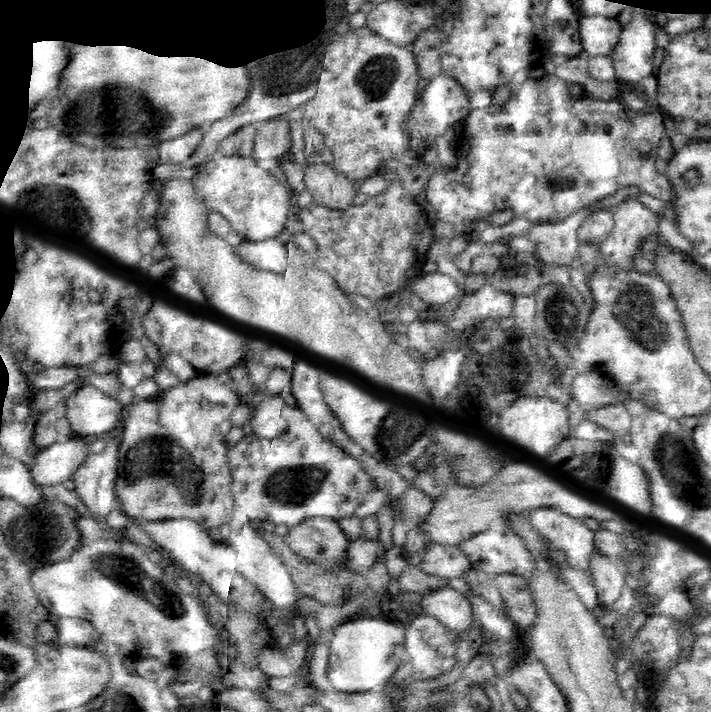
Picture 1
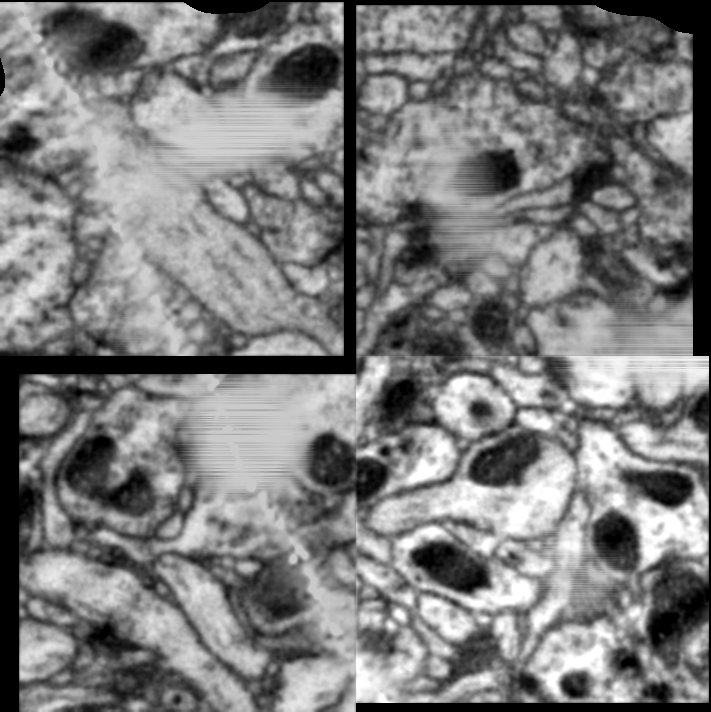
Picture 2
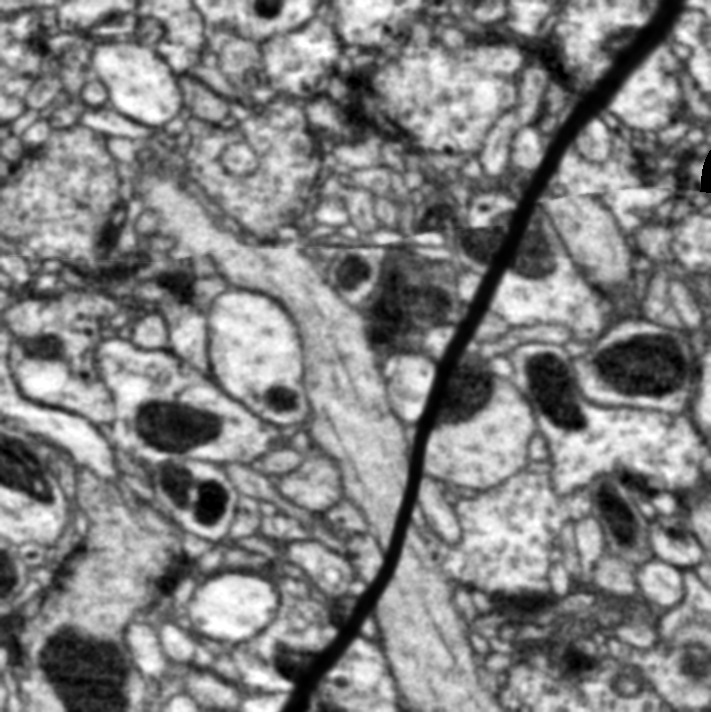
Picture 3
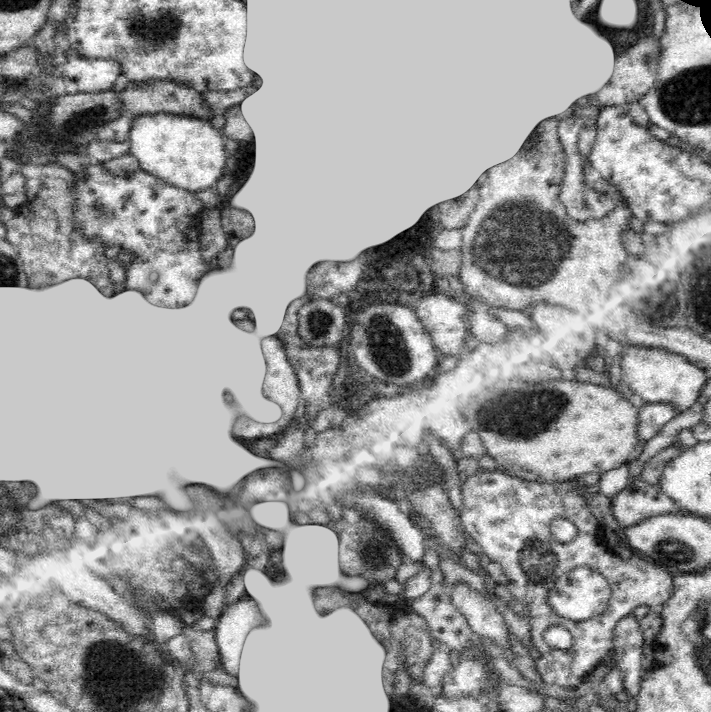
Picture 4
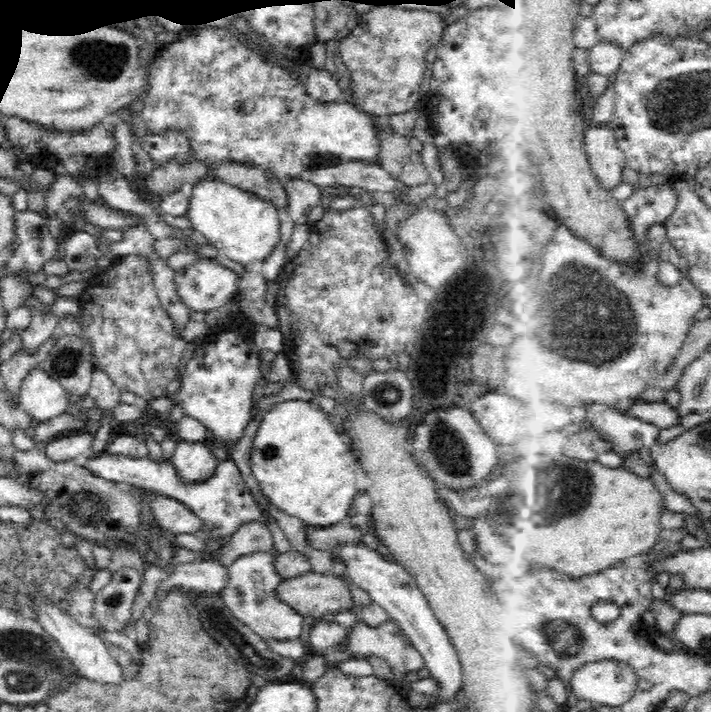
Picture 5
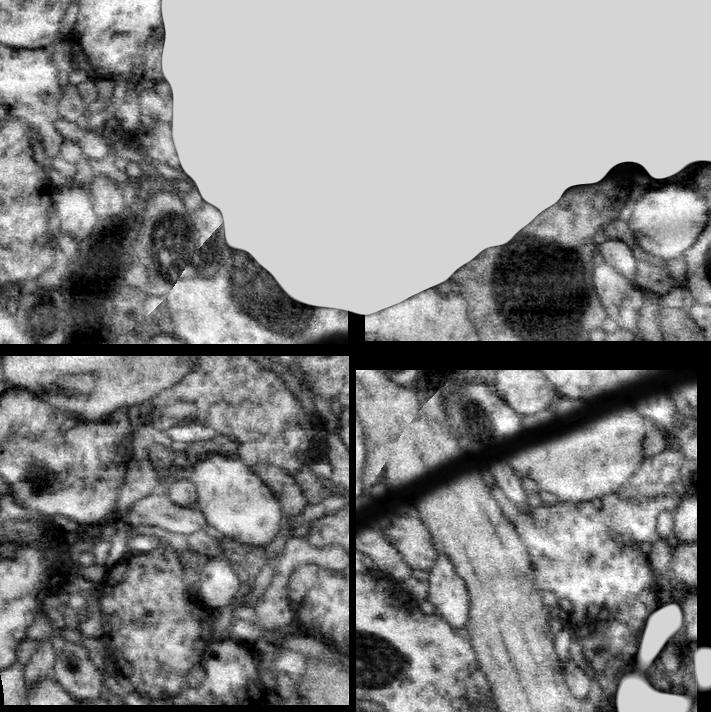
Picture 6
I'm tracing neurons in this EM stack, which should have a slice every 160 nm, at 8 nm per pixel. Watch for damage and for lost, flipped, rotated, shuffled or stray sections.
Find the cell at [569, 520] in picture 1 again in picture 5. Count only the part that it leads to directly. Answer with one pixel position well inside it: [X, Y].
[553, 617]

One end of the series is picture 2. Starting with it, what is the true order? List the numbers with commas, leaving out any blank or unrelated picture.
2, 1, 3, 6, 5, 4

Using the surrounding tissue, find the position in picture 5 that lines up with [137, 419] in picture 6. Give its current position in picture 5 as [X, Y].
[129, 131]

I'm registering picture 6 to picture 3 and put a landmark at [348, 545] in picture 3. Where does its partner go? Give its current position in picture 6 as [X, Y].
[407, 534]

